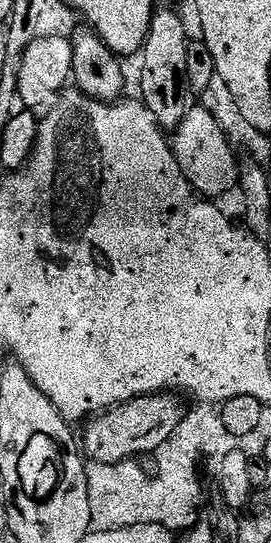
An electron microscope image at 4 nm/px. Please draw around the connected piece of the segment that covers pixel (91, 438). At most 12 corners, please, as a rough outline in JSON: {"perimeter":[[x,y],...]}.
{"perimeter":[[176,393],[138,395],[82,431],[89,460],[159,452],[186,414]]}

